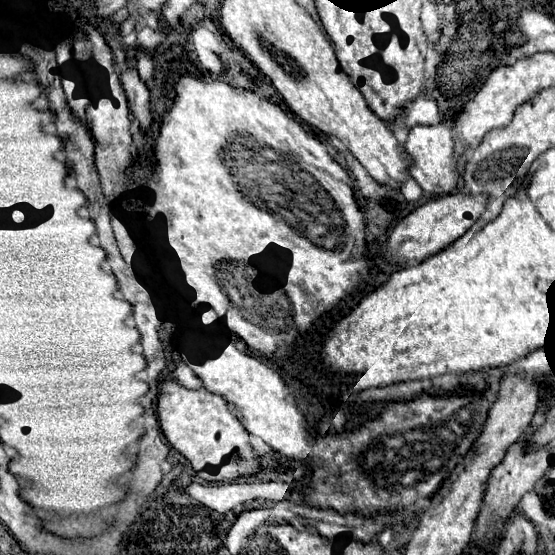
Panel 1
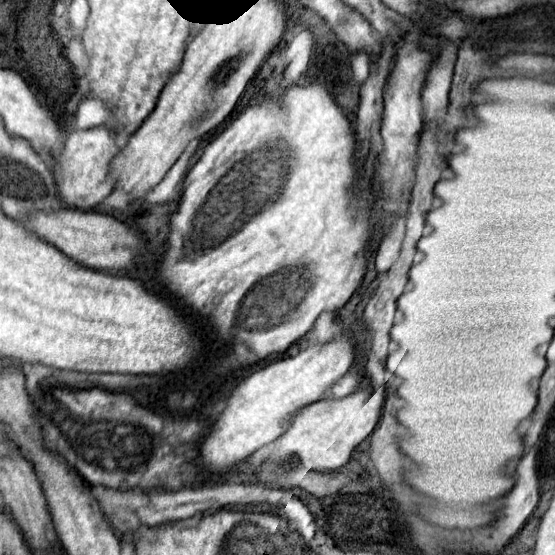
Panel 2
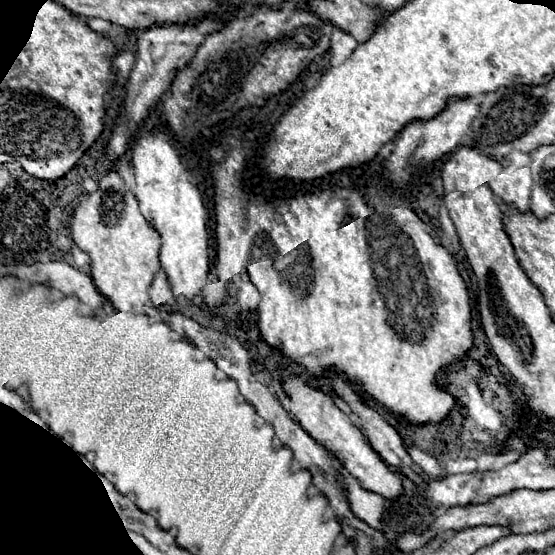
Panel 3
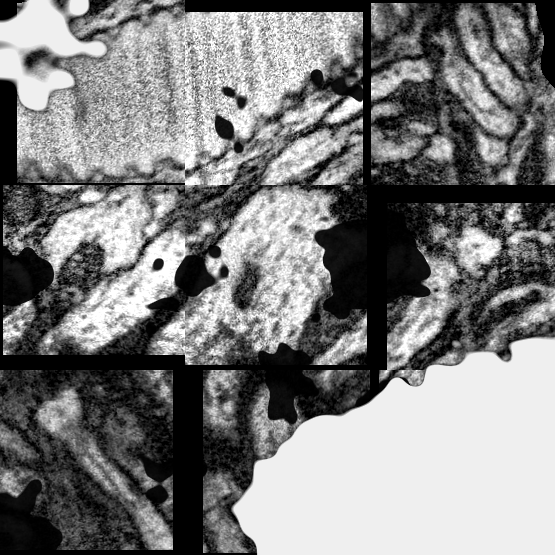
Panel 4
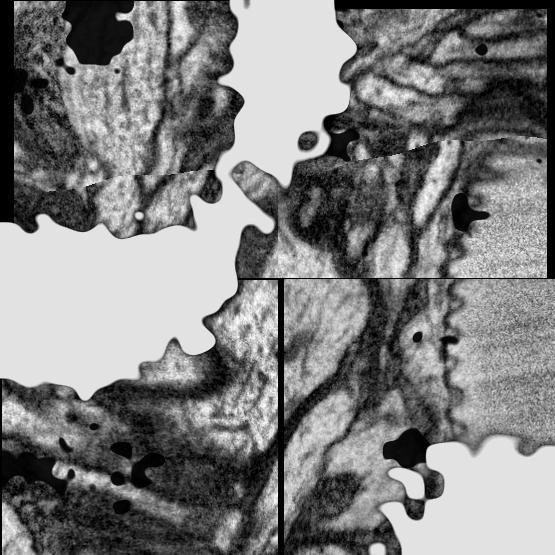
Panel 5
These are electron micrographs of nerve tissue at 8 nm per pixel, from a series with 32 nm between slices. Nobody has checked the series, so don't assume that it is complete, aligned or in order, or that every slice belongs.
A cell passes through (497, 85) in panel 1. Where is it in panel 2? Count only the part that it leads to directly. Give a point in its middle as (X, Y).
(1, 89)

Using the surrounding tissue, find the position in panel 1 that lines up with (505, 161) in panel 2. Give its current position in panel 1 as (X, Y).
(10, 167)

